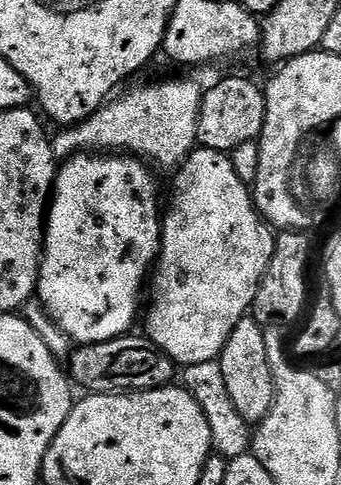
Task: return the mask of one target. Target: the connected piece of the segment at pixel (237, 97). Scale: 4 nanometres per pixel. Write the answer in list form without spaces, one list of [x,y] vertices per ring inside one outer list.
[[[221,79],[201,96],[197,143],[216,151],[232,153],[244,143],[260,140],[265,120],[265,92],[249,79]]]

